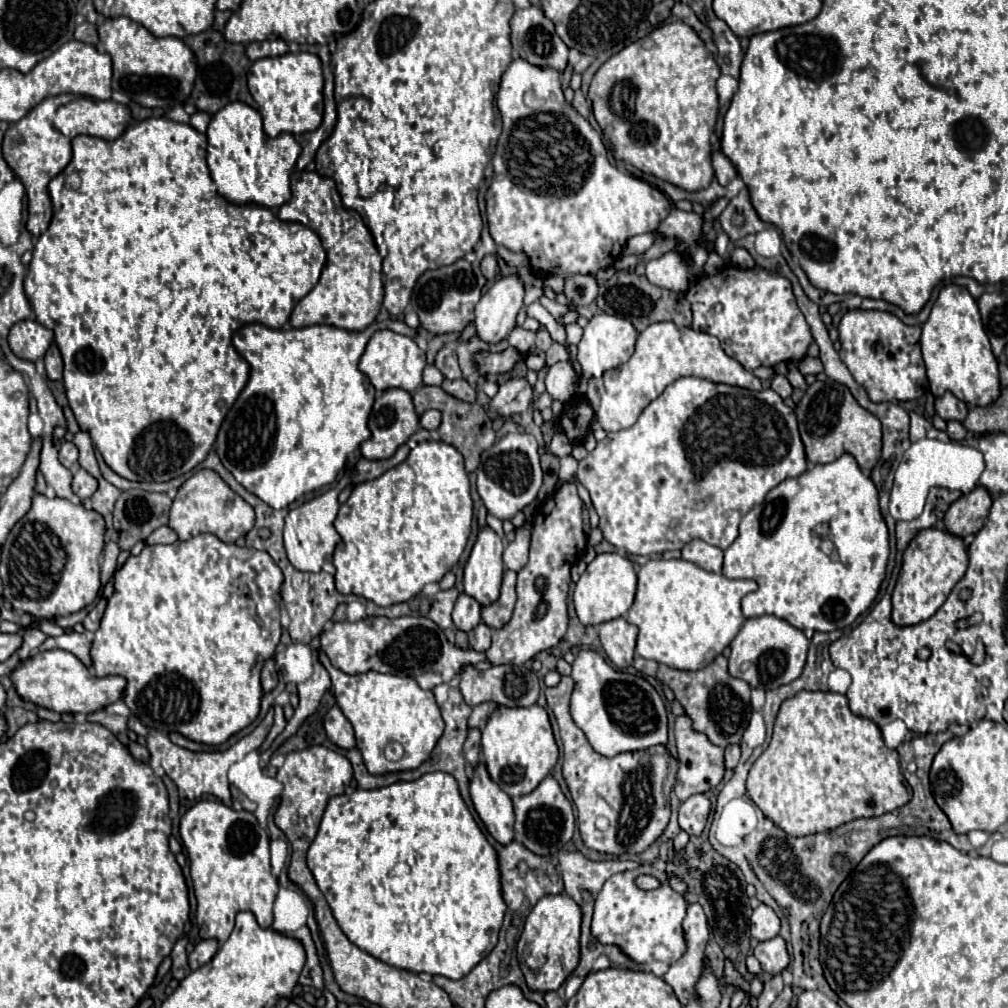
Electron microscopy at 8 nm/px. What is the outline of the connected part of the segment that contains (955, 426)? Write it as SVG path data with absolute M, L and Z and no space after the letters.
M949 421L947 423L947 435L953 441L963 441L965 439L965 429L963 429L963 425L959 421Z

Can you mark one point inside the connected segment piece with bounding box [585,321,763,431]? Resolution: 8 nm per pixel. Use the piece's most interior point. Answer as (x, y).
(664, 353)

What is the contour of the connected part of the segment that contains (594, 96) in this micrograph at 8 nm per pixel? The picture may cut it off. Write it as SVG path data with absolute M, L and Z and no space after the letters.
M679 19L609 57L591 81L589 99L603 137L613 145L613 157L683 191L705 189L713 181L709 139L719 111L715 89L719 75L713 53Z

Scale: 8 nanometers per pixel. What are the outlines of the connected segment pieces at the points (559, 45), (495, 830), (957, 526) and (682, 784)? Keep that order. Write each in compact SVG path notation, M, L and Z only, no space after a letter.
M539 5L515 11L511 19L511 43L515 53L533 65L545 65L557 71L563 71L567 65L569 49Z
M479 761L473 767L473 777L469 781L471 799L477 815L485 823L487 831L499 841L513 841L513 805L505 791L499 789L497 783L491 781L487 767Z
M977 485L973 491L961 495L945 513L945 529L949 529L955 535L969 535L969 533L977 533L983 523L985 517L989 515L989 507L991 507L993 499L991 493Z
M679 715L675 719L675 741L677 741L677 753L679 753L679 775L675 783L675 793L681 801L693 793L705 793L721 783L725 775L725 763L723 763L723 747L713 745L705 733L699 733L693 729L693 721L687 715Z

